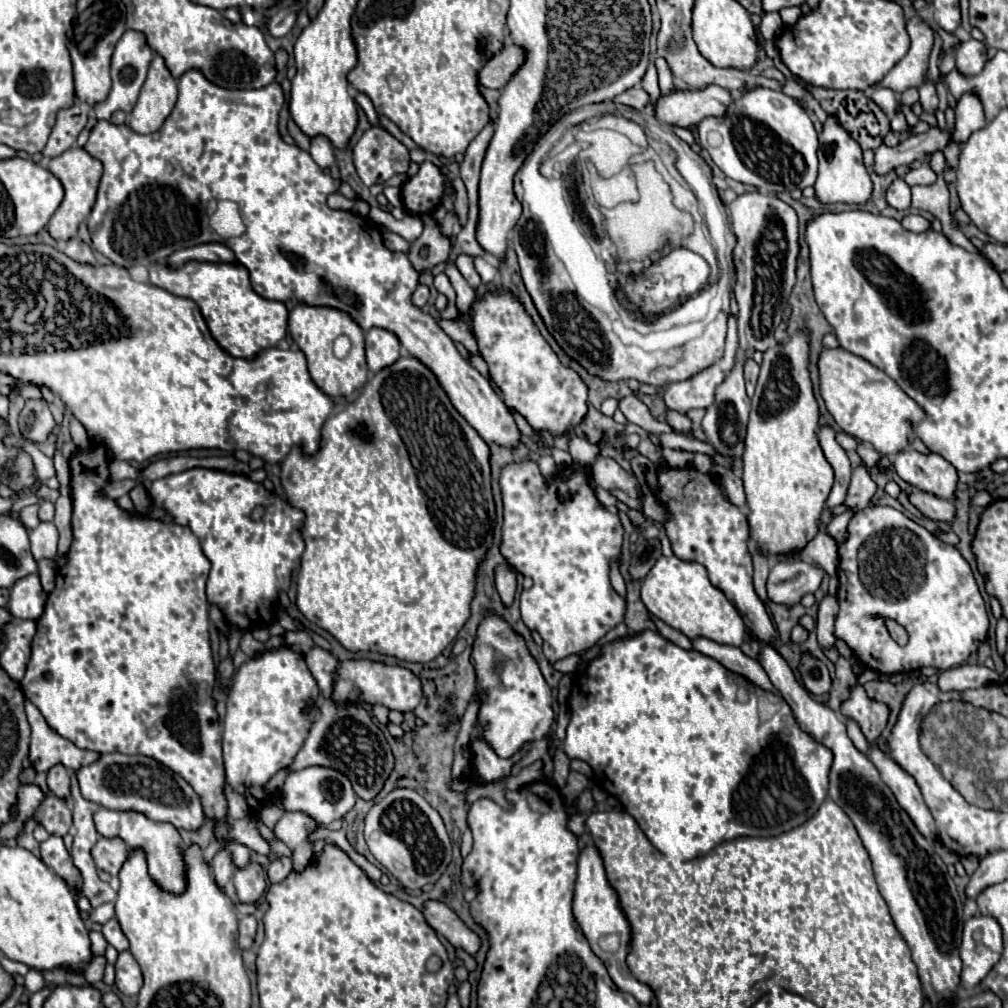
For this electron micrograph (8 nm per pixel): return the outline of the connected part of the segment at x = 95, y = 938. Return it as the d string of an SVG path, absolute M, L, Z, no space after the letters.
M92 930L88 936L90 936L90 950L92 950L92 956L94 956L94 958L96 958L96 956L104 956L106 946L108 946L106 938L104 938L100 932L96 932L96 930Z

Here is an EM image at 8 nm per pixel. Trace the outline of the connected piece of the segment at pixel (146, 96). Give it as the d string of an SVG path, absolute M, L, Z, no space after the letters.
M154 54L148 78L140 90L134 110L128 114L126 124L138 134L156 132L170 116L176 98L178 98L178 82L166 68L164 58L160 54Z

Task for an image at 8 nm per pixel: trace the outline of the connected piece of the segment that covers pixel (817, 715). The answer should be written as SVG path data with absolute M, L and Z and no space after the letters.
M762 646L758 652L758 662L766 670L780 696L790 704L798 722L804 724L806 732L816 742L832 750L834 762L828 776L828 796L854 822L858 836L872 860L878 890L890 908L894 926L912 952L914 964L918 966L924 994L936 1006L944 994L958 992L962 970L958 956L962 938L962 902L952 878L946 872L946 864L932 850L932 844L916 830L908 814L900 808L890 788L882 782L878 768L852 744L846 734L846 724L836 716L836 712L816 702L802 688L786 660L774 648Z

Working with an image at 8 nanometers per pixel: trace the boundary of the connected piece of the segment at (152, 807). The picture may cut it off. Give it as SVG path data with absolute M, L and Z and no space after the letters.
M122 752L100 754L100 758L76 772L80 792L86 800L110 810L140 812L154 822L168 822L172 826L198 830L204 824L204 812L196 792L176 772L148 756L128 756Z

